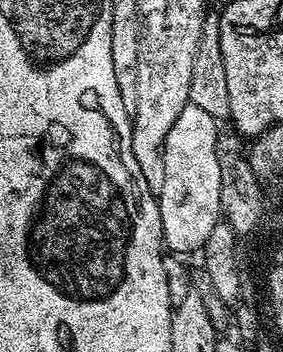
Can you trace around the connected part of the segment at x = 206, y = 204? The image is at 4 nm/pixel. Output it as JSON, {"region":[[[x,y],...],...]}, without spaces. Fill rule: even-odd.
{"region":[[[188,104],[179,111],[179,119],[167,131],[163,147],[163,187],[159,191],[159,211],[163,223],[163,245],[170,254],[186,255],[204,250],[207,235],[222,220],[217,154],[218,118]]]}

